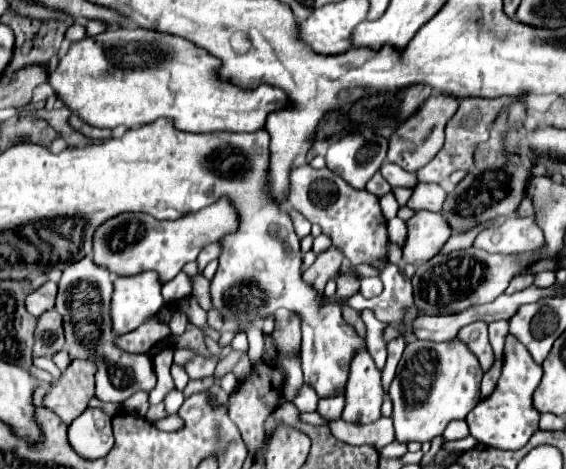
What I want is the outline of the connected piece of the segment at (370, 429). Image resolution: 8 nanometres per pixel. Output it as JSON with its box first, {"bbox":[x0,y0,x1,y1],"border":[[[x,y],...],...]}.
{"bbox":[329,418,395,450],"border":[[[379,418],[375,424],[345,424],[345,420],[335,420],[335,424],[329,424],[335,438],[347,442],[347,444],[369,444],[377,450],[387,446],[395,440],[393,420],[391,418]]]}

